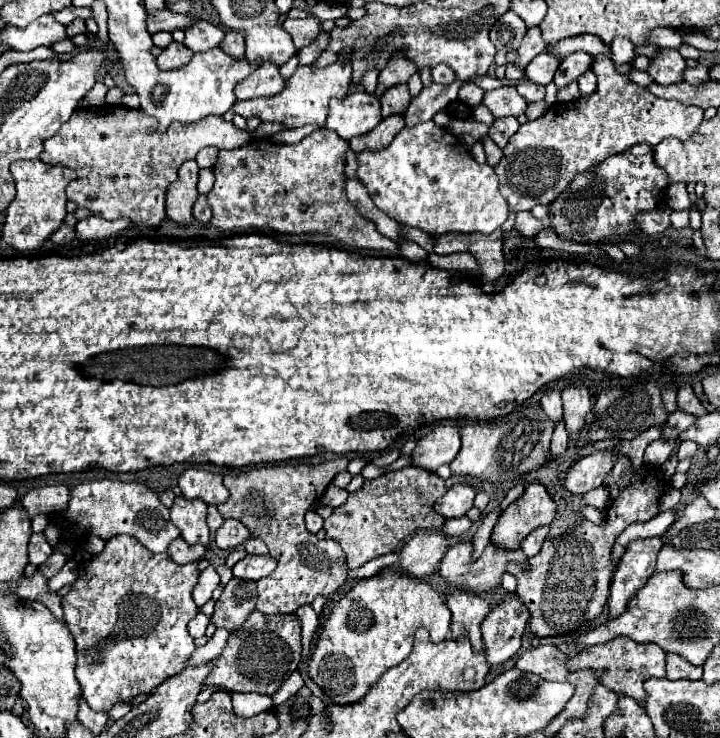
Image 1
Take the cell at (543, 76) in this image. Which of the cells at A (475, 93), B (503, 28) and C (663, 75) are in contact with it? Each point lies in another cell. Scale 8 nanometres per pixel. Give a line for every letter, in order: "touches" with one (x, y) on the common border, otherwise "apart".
A: apart
B: apart
C: apart

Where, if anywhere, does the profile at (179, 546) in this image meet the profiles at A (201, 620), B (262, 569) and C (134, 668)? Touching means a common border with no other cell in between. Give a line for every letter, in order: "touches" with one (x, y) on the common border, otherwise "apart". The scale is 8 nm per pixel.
A: apart
B: apart
C: touches (179, 563)

